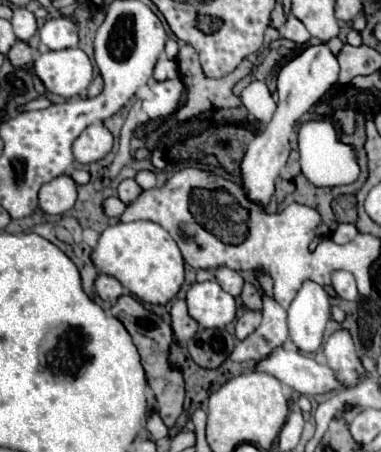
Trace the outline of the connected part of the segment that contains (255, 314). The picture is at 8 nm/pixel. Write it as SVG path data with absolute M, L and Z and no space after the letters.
M246 309L244 315L236 321L236 337L238 339L246 339L262 321L262 311L252 311Z

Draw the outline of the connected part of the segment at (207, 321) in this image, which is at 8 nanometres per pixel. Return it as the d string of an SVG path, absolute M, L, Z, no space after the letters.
M216 281L194 283L186 295L190 315L210 329L226 327L236 317L236 301Z

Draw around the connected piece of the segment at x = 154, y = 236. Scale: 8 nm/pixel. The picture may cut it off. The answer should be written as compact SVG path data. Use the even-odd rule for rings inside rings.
M152 221L116 223L108 227L100 235L92 261L102 273L116 277L140 301L150 305L166 305L176 297L184 283L184 259L176 241L168 235L168 231L164 231L164 227Z

